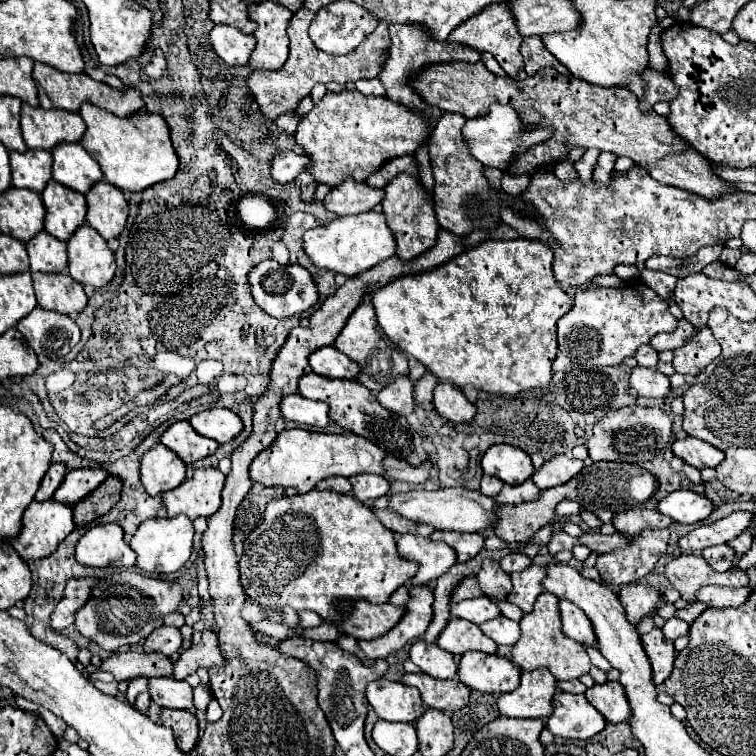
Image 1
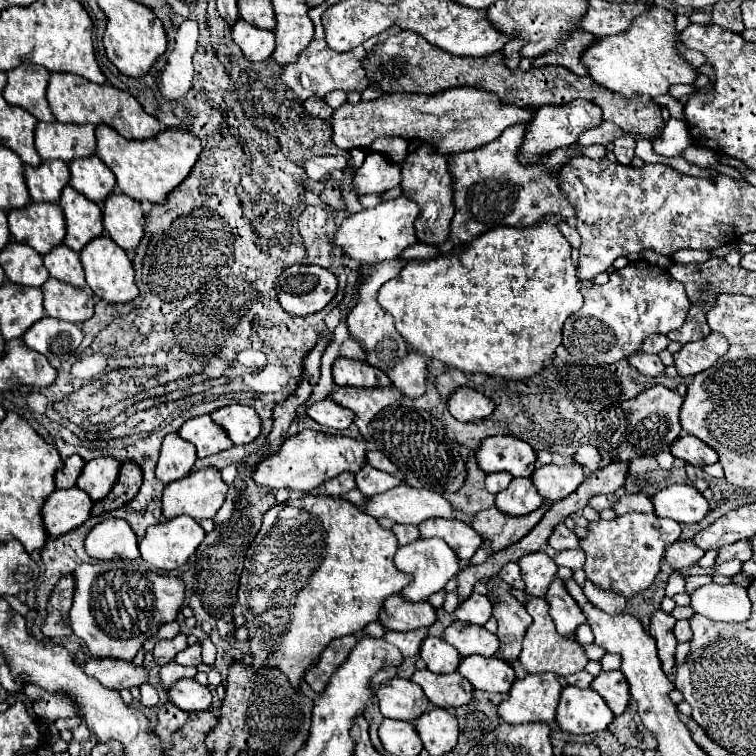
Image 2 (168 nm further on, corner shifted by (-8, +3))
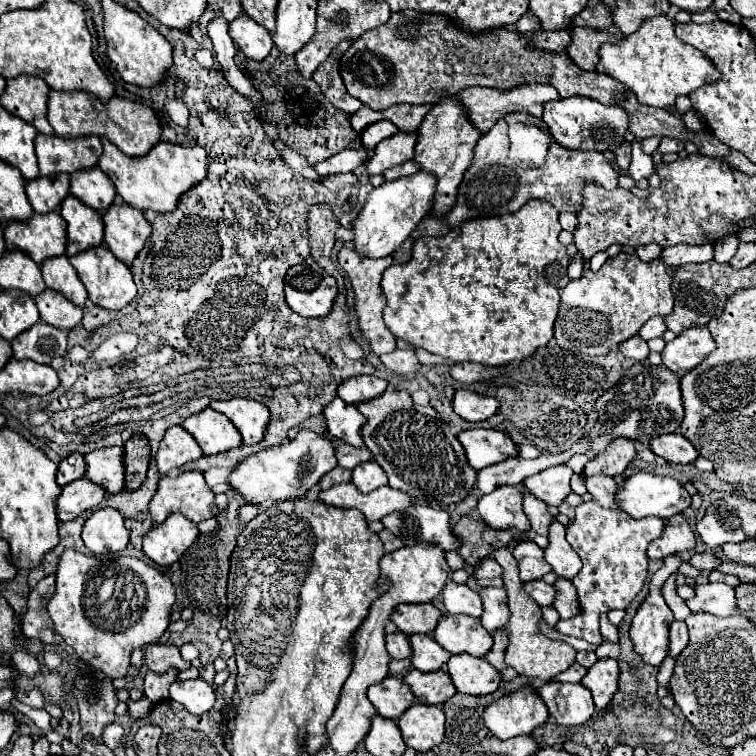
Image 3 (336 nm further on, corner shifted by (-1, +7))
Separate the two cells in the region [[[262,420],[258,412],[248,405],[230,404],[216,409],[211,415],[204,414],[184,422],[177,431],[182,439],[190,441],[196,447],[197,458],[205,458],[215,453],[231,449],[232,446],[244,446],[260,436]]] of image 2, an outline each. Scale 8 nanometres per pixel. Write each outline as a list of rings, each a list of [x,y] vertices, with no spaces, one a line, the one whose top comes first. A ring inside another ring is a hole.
[[[230,404],[211,414],[216,424],[226,429],[234,446],[252,443],[260,436],[262,420],[258,412],[248,405]]]
[[[210,414],[199,415],[184,422],[177,433],[182,439],[193,443],[197,458],[205,458],[234,446],[226,429],[216,424]]]

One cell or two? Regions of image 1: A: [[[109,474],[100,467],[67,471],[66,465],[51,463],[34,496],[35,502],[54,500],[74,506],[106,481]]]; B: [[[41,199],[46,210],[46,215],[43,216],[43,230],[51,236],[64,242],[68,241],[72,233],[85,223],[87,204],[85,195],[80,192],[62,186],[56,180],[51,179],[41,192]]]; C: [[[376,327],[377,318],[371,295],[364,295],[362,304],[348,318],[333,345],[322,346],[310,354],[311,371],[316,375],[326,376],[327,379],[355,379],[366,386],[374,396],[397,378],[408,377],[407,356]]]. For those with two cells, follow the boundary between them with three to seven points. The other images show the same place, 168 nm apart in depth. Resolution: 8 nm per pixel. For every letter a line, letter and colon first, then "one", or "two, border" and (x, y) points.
A: two, border (67, 471), (53, 492), (51, 499)
B: one
C: two, border (333, 344), (339, 351), (357, 364), (359, 371), (355, 379)

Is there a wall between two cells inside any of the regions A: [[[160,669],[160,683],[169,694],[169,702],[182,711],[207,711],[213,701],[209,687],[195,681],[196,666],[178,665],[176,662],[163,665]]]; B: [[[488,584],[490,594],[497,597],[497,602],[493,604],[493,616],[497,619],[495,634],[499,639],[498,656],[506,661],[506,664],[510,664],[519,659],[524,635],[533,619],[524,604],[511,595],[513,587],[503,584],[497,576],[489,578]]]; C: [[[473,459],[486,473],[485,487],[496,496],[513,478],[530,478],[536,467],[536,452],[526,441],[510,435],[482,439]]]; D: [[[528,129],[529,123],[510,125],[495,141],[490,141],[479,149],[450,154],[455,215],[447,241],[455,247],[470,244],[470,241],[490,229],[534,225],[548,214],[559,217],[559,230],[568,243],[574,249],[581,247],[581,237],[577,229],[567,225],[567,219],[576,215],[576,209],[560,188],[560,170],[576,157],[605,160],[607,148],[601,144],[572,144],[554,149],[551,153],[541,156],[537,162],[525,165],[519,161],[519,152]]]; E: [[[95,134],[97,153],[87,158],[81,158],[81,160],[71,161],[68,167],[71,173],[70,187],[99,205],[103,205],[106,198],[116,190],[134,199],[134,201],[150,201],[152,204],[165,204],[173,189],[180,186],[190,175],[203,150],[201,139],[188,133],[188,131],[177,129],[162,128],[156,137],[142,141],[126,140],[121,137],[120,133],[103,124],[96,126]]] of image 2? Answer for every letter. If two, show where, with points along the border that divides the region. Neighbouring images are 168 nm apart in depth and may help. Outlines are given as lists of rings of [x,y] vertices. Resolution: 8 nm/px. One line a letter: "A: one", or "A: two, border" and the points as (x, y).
A: two, border (193, 678), (180, 679), (169, 690), (169, 693)
B: one
C: two, border (487, 474), (506, 470), (513, 477)
D: one
E: two, border (95, 153), (114, 175), (117, 189)

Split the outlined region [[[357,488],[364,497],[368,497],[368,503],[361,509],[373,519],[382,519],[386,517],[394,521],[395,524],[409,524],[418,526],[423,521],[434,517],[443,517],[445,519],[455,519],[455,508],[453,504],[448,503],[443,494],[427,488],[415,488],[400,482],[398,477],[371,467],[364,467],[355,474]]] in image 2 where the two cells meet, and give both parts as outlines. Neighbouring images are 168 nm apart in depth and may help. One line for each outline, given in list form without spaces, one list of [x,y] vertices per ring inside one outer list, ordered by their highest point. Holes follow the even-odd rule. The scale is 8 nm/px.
[[[364,465],[360,471],[357,471],[355,481],[360,493],[368,498],[401,485],[398,477],[371,465]]]
[[[401,483],[370,497],[361,511],[376,520],[386,517],[395,524],[418,526],[434,517],[455,519],[456,510],[443,494]]]

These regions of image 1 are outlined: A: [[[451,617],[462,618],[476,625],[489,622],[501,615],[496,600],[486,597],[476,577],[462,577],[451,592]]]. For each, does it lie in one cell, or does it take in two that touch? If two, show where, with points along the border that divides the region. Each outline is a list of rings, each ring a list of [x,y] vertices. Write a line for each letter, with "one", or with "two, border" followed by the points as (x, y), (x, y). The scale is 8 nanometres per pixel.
A: two, border (484, 595), (465, 598), (451, 605)

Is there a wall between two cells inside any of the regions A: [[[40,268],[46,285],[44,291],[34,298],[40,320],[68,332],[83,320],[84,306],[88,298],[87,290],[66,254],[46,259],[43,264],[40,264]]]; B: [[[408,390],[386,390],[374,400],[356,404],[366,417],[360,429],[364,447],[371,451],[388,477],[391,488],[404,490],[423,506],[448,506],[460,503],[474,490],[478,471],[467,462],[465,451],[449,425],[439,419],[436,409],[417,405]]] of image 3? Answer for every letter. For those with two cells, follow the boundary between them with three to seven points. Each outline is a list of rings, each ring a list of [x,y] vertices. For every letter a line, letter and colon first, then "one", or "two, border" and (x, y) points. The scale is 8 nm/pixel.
A: two, border (46, 288), (53, 288), (83, 308)
B: one

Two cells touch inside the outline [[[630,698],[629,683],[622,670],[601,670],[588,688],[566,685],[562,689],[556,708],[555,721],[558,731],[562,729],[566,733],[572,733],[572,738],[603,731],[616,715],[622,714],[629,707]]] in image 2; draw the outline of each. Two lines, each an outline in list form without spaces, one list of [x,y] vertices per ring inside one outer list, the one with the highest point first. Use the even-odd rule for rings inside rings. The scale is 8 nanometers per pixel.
[[[601,670],[599,675],[592,681],[591,689],[594,689],[602,696],[615,716],[622,714],[629,707],[631,698],[629,683],[622,670]]]
[[[566,685],[560,694],[555,721],[558,731],[572,733],[571,737],[603,731],[615,715],[598,692],[588,688]]]

